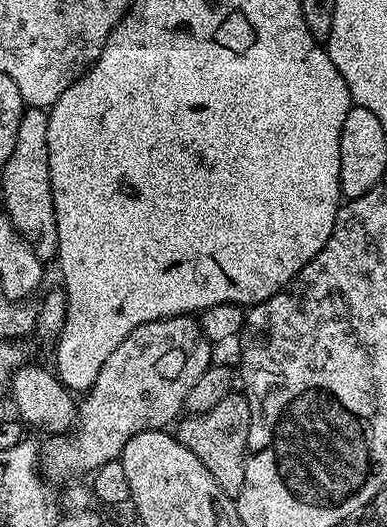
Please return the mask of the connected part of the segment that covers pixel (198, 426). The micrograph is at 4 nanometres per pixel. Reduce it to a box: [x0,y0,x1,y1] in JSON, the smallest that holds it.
[175,392,251,496]

